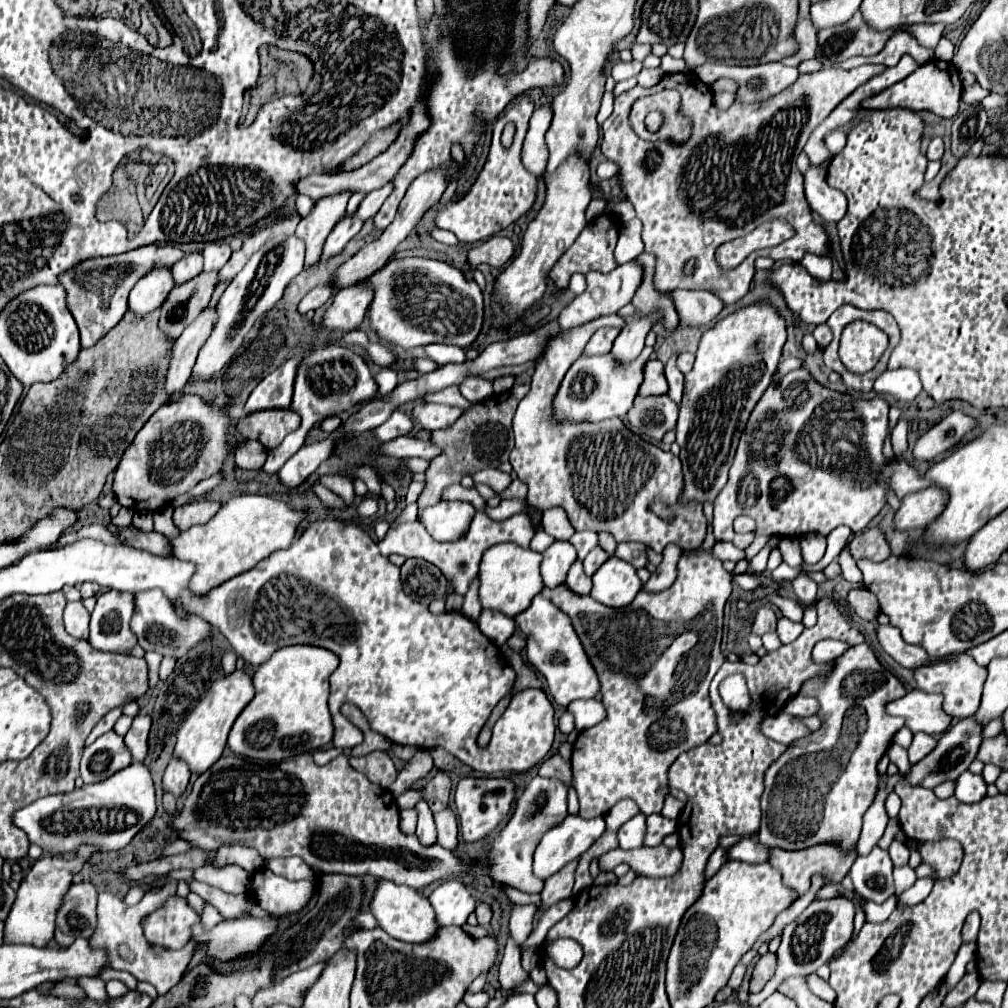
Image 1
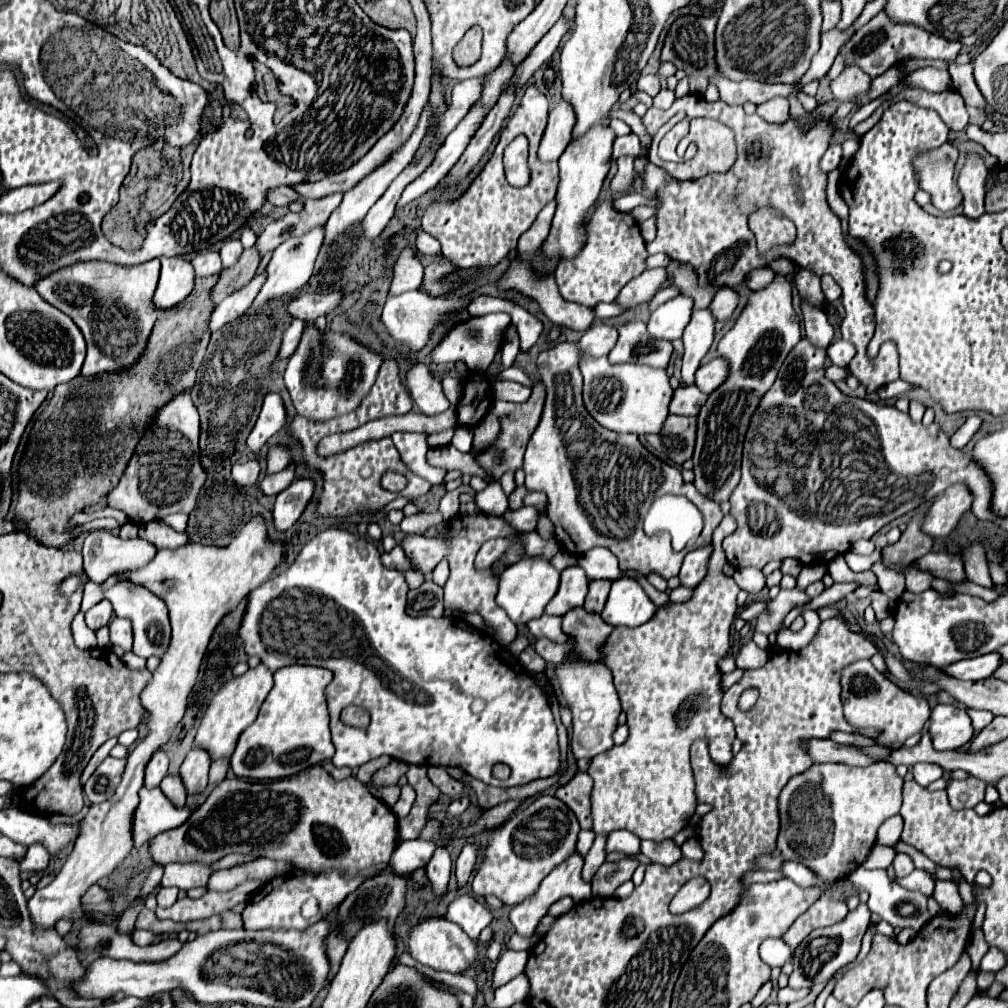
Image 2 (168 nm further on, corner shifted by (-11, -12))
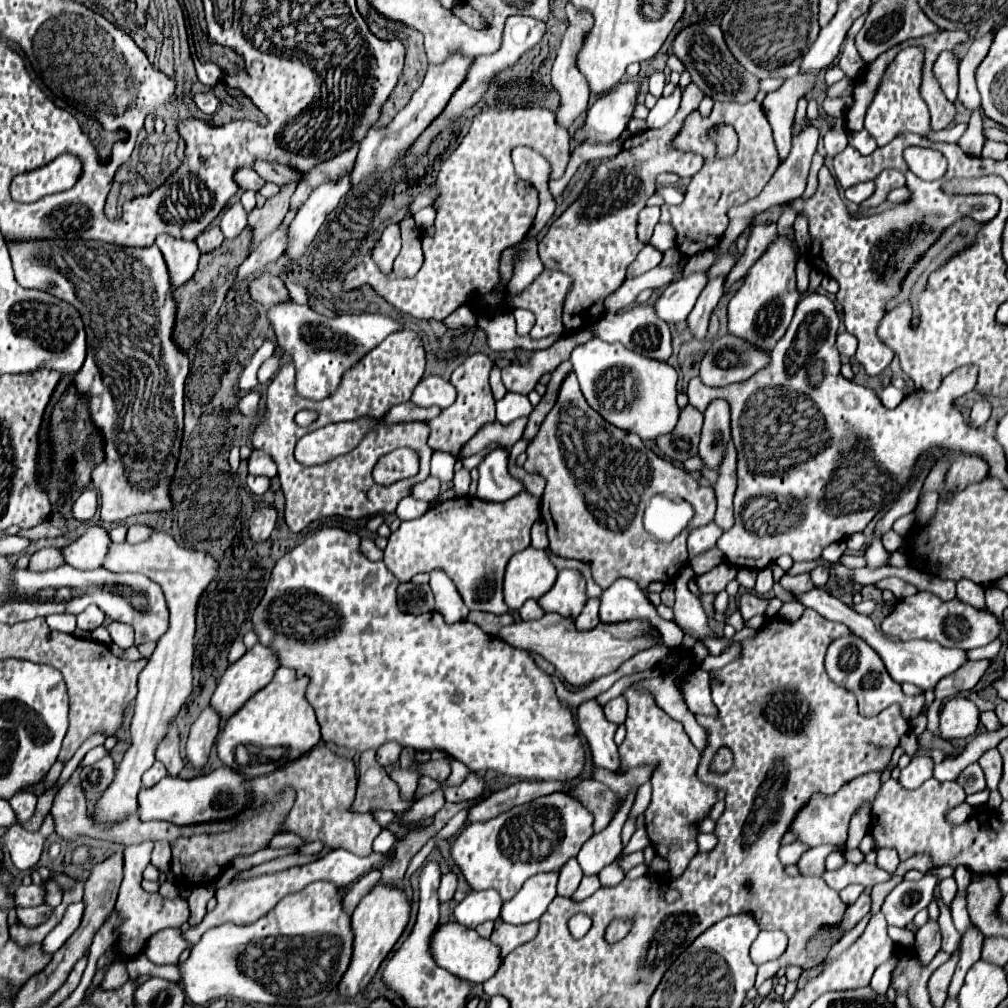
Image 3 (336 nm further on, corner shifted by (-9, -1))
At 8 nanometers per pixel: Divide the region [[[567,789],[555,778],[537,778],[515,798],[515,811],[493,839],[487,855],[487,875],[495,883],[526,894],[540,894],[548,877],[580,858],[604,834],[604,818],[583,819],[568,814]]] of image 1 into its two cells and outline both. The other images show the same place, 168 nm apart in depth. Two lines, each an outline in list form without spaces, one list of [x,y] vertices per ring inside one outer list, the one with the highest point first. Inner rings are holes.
[[[537,778],[525,786],[518,799],[515,798],[515,811],[510,815],[505,828],[493,839],[487,855],[487,875],[495,883],[526,894],[540,894],[544,891],[545,880],[532,871],[534,851],[543,835],[565,820],[568,814],[567,789],[555,778]]]
[[[567,814],[565,820],[558,824],[558,827],[547,831],[537,845],[532,863],[533,874],[540,879],[547,880],[548,877],[566,867],[569,862],[580,858],[580,855],[589,850],[591,845],[604,834],[605,824],[604,818],[583,819],[578,814]]]

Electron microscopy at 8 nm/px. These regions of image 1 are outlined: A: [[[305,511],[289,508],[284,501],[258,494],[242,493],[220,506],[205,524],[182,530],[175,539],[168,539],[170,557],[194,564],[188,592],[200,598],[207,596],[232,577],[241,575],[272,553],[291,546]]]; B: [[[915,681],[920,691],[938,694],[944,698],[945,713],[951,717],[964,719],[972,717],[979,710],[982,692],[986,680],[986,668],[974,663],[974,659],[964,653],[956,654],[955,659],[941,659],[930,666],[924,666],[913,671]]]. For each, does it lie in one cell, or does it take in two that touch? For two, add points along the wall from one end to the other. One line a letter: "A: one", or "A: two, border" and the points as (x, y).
A: one
B: one

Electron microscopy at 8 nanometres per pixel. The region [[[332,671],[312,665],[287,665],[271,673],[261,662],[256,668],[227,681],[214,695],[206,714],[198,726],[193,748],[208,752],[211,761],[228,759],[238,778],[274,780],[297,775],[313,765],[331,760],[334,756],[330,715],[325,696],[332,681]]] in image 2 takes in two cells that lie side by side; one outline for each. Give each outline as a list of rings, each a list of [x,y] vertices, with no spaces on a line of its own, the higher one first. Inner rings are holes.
[[[261,662],[256,668],[249,668],[246,673],[227,681],[210,701],[206,714],[198,726],[193,748],[208,752],[211,761],[229,760],[236,748],[238,738],[258,718],[261,705],[273,686],[273,673]]]
[[[287,665],[273,673],[274,686],[261,705],[258,718],[241,733],[229,759],[238,778],[280,779],[332,759],[335,748],[325,696],[332,678],[332,671],[312,665]]]

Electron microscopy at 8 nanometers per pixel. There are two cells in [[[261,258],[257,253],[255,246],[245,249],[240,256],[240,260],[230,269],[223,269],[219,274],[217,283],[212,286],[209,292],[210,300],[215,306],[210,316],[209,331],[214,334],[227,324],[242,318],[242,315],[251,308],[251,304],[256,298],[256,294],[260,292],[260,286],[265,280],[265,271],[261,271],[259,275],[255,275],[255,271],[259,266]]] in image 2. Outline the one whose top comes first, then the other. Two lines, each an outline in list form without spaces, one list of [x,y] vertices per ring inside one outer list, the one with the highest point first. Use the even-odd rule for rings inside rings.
[[[255,246],[245,249],[240,260],[230,269],[223,269],[219,274],[217,283],[212,286],[209,292],[210,300],[214,306],[221,303],[221,300],[238,291],[245,284],[248,284],[255,276],[261,258]]]
[[[263,270],[259,275],[255,275],[248,284],[245,284],[236,292],[232,292],[232,295],[221,300],[221,303],[215,306],[209,322],[211,334],[242,318],[247,309],[251,308],[251,304],[256,298],[256,294],[260,292],[260,286],[262,286],[264,280],[265,271]]]

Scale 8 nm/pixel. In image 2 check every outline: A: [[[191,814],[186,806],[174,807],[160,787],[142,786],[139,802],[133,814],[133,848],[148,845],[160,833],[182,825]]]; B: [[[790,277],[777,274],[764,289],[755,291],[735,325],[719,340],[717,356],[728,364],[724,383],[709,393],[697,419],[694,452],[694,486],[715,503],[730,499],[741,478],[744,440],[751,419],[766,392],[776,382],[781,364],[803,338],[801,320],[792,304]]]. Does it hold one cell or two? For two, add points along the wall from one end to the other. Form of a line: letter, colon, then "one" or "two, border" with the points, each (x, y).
A: one
B: one

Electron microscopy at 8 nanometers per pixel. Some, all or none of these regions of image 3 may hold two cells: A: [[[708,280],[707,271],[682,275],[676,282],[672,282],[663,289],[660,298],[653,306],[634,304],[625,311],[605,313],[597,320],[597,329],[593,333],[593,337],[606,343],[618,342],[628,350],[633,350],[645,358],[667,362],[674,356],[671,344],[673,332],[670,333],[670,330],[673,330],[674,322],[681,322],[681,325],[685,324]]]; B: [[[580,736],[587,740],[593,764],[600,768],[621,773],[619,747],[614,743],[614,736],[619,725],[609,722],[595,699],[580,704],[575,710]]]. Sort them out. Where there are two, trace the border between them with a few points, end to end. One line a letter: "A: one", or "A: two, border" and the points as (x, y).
A: two, border (653, 306), (656, 314), (672, 326)
B: one

